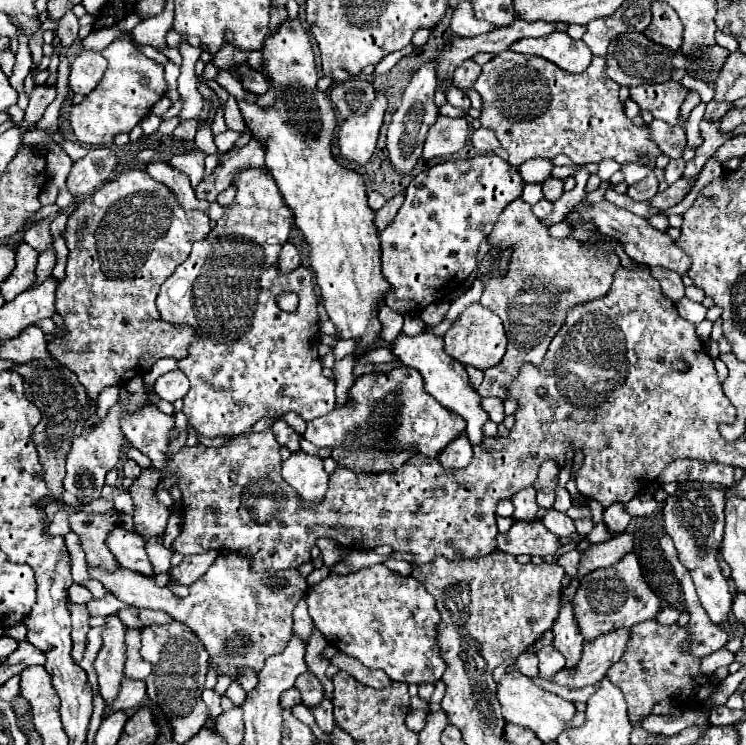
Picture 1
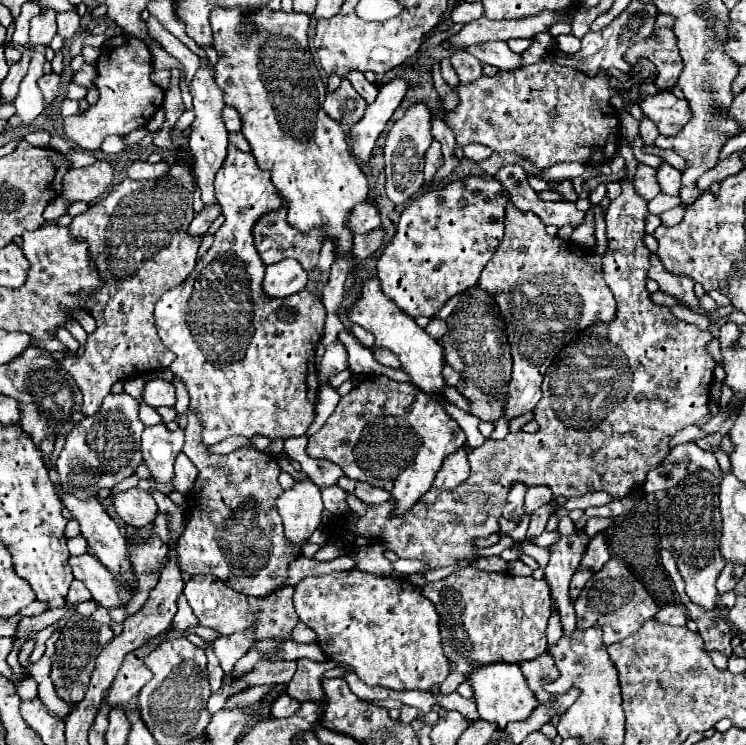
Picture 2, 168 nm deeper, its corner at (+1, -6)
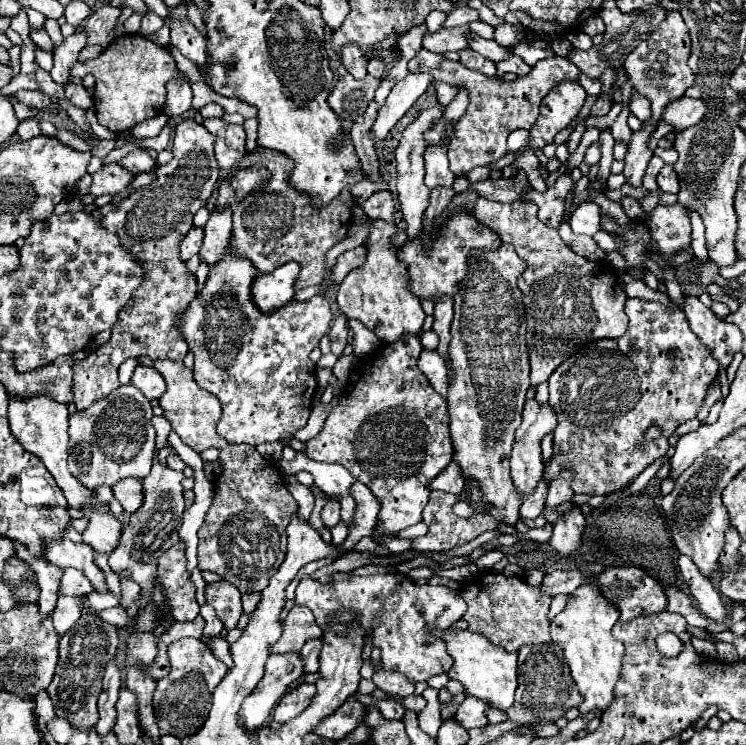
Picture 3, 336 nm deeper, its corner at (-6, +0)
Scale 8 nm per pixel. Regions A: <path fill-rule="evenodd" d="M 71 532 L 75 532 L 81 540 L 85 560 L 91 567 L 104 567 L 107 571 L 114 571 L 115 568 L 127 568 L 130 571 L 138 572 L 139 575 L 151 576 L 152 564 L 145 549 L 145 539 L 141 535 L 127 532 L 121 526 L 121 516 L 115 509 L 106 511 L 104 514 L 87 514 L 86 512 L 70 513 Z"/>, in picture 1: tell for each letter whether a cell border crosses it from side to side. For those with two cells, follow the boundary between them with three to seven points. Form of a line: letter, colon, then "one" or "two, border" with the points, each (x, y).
A: two, border (120, 525), (117, 524), (105, 538), (105, 545), (119, 566)

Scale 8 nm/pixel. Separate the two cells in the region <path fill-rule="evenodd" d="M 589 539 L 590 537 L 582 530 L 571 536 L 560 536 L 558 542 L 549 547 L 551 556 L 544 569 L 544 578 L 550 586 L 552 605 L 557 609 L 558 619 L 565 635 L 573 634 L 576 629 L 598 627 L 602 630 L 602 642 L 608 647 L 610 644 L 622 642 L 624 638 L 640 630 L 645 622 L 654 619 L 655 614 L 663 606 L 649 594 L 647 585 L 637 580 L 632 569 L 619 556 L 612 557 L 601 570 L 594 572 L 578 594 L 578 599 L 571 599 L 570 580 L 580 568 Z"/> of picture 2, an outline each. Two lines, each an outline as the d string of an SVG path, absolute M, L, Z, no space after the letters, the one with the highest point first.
M581 530L571 536L560 536L558 542L549 547L551 556L544 569L544 578L550 586L552 605L557 609L565 635L573 634L576 630L576 612L574 599L570 596L570 580L580 568L589 539L586 532Z
M619 556L612 557L601 570L592 574L578 594L578 599L574 599L576 629L598 627L602 630L602 642L608 647L640 630L645 622L654 619L661 607L662 604L649 594L647 585L637 580L627 563Z

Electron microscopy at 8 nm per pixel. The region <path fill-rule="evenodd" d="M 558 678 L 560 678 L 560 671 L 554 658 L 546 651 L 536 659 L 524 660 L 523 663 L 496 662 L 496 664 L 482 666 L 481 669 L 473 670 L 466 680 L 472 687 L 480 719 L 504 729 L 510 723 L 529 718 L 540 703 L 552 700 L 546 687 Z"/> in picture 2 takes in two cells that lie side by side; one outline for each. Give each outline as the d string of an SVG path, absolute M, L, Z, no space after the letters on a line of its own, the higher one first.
M544 652L536 659L524 660L520 663L520 668L525 675L529 689L538 696L539 703L552 700L546 687L560 678L560 671L549 652Z
M496 662L496 664L482 666L481 669L473 670L466 680L472 687L480 719L494 723L498 728L504 729L510 723L524 721L540 705L538 696L527 685L520 663Z

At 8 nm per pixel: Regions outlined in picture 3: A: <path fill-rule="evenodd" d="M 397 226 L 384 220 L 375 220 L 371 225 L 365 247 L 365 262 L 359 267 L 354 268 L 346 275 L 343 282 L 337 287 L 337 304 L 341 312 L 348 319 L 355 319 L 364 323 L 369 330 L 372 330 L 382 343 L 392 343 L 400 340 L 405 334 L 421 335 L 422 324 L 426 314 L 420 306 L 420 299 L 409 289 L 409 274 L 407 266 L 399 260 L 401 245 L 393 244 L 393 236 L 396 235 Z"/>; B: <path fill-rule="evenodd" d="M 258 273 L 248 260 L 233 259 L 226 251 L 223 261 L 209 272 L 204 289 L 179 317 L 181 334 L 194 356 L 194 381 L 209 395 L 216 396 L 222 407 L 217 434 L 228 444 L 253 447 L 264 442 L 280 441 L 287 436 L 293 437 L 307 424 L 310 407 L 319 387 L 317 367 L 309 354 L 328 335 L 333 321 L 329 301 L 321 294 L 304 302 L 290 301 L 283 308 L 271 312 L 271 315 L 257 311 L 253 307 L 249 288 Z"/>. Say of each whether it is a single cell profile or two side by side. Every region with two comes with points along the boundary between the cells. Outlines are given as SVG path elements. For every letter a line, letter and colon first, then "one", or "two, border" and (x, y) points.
A: one
B: one

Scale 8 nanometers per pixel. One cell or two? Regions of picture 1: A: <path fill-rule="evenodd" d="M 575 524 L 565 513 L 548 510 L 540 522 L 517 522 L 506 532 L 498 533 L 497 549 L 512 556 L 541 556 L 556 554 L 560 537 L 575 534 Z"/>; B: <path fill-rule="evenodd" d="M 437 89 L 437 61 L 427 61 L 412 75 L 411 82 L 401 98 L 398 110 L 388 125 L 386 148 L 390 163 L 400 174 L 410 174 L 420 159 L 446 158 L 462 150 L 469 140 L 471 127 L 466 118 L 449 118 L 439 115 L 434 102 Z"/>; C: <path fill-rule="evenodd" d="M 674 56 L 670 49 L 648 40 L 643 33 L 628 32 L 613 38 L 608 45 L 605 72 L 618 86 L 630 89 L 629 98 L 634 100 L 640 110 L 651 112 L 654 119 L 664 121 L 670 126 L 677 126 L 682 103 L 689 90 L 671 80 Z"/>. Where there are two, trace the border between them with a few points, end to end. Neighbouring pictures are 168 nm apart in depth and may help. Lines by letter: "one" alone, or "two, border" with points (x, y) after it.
A: two, border (540, 521), (550, 532), (559, 537)
B: two, border (439, 115), (429, 128), (423, 142), (422, 158)
C: two, border (670, 80), (657, 83), (646, 82), (629, 88)

